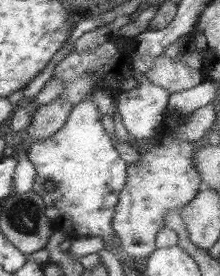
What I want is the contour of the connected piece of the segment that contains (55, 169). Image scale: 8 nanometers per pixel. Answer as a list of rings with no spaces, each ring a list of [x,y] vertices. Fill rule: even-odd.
[[[79,102],[55,135],[31,140],[26,147],[30,162],[37,170],[32,190],[43,198],[45,214],[51,218],[54,230],[65,233],[69,239],[101,237],[106,242],[105,248],[115,251],[111,249],[112,219],[119,193],[127,181],[127,163],[121,159],[103,128],[101,117],[95,102]],[[43,183],[55,183],[55,187],[48,191]]]

